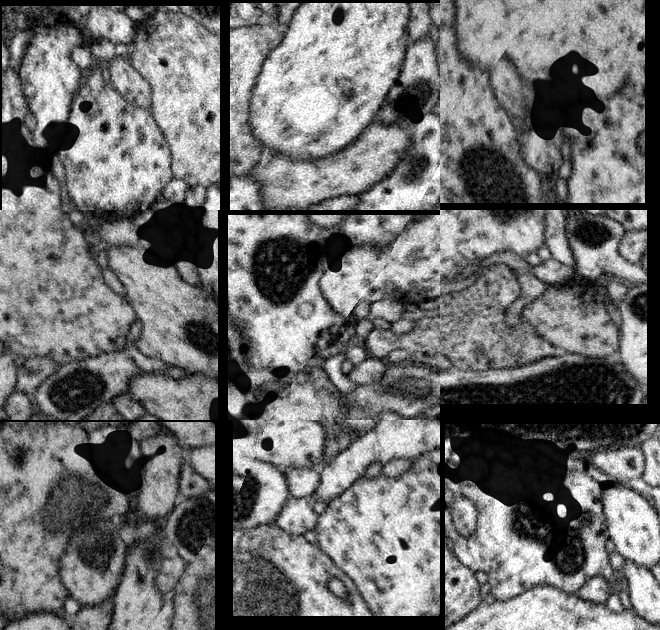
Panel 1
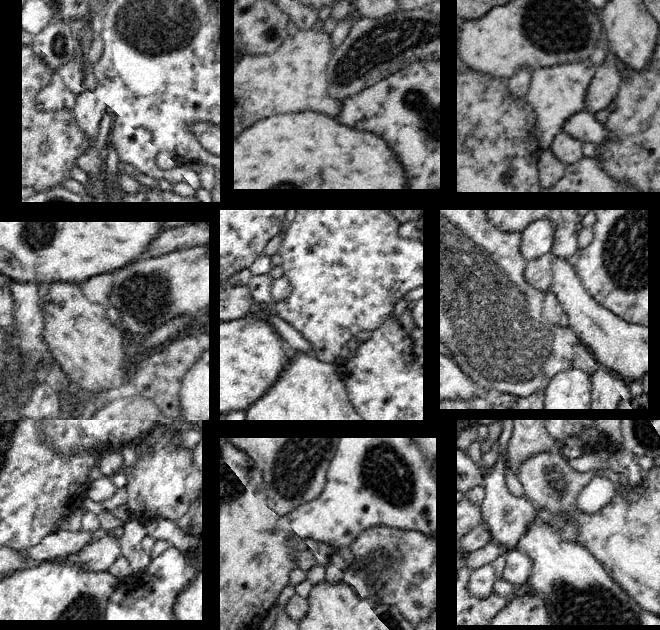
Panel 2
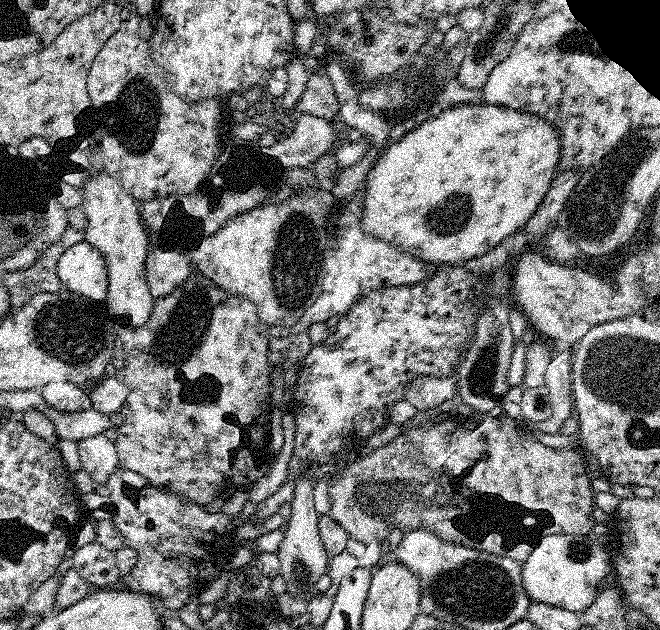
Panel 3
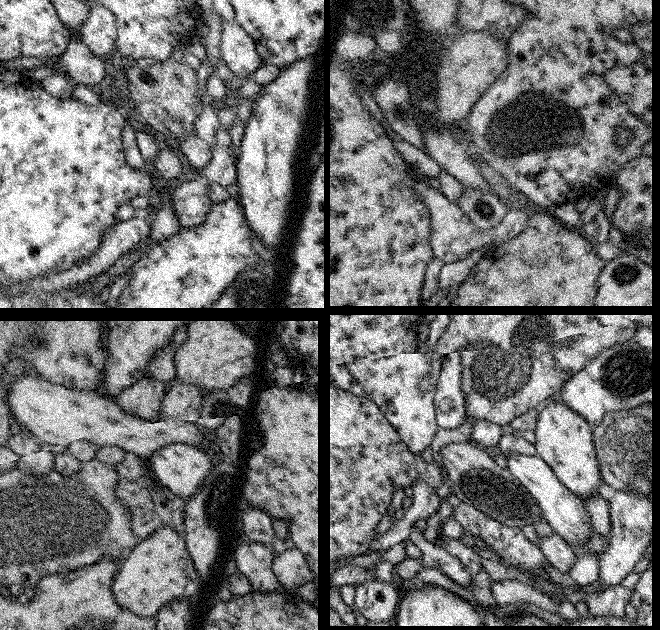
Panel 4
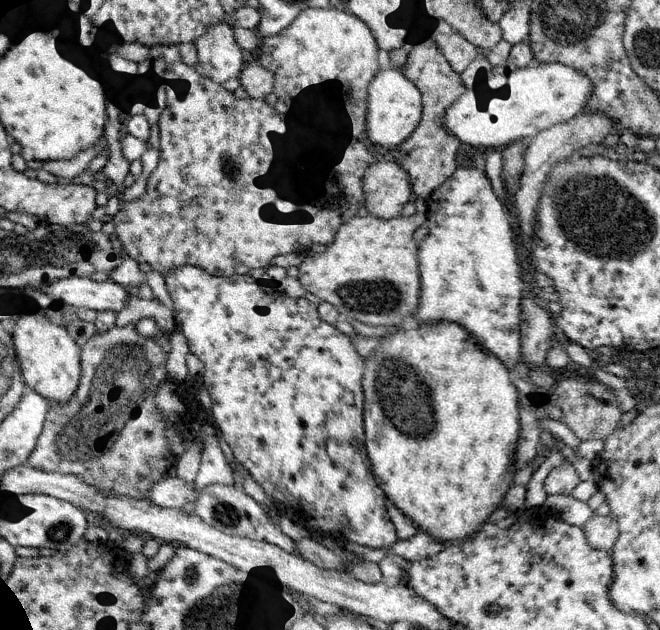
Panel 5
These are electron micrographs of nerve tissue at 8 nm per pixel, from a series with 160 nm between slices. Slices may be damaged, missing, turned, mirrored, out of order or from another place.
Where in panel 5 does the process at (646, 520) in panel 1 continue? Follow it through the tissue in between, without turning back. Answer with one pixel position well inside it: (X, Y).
(49, 363)

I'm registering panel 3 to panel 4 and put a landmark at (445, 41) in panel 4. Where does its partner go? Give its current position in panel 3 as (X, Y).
(619, 275)

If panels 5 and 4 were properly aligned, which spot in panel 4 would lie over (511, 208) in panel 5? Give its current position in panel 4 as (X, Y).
(95, 327)

